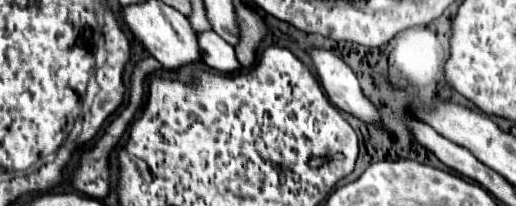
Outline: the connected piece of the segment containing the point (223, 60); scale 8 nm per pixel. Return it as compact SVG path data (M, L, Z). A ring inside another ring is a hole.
M198 31L196 39L198 39L202 61L208 67L226 71L226 73L240 69L240 63L234 55L234 47L230 43L226 43L224 39L220 39L214 31Z

